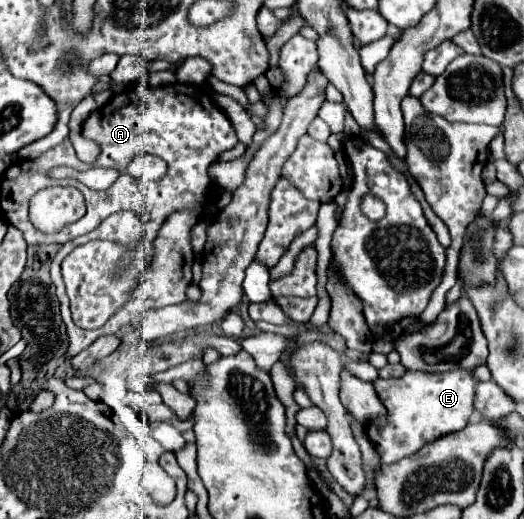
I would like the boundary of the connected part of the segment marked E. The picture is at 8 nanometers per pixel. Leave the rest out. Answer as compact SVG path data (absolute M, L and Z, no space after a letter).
M450 370L442 374L406 372L400 378L378 378L374 388L388 412L364 426L370 444L374 444L384 464L400 462L402 458L416 454L434 438L462 430L474 412L474 378L468 370Z

